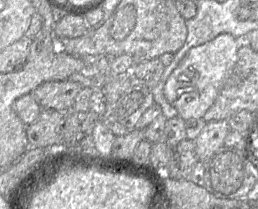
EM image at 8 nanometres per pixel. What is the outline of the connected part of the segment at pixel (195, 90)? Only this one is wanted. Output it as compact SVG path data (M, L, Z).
M220 34L209 42L191 48L171 73L164 86L164 95L184 121L204 118L232 74L241 42L231 34Z

